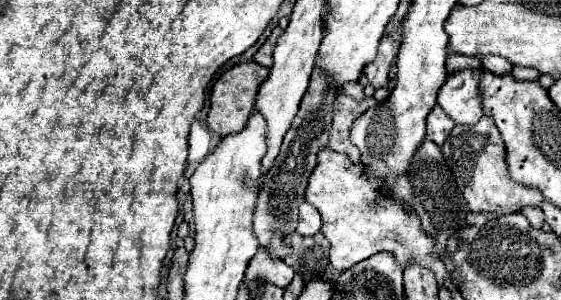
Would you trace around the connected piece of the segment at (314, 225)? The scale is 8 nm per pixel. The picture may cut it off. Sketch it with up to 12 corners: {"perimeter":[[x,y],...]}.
{"perimeter":[[308,202],[300,204],[302,236],[320,232],[320,214]]}

